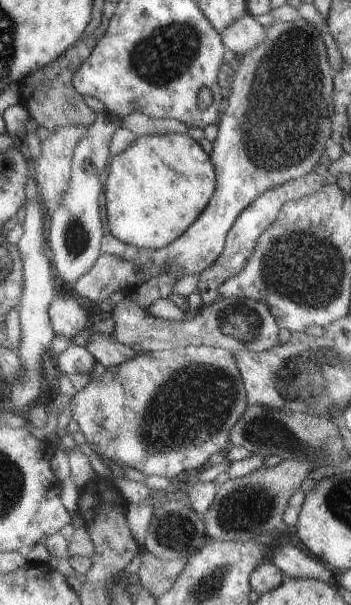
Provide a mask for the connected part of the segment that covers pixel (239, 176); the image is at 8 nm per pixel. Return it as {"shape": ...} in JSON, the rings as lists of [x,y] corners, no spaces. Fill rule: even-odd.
{"shape":[[[300,17],[288,22],[276,20],[266,29],[267,39],[244,54],[238,71],[234,73],[231,95],[224,101],[218,121],[218,134],[209,155],[216,174],[215,190],[198,219],[179,238],[157,250],[125,244],[108,231],[105,232],[101,241],[101,253],[112,254],[134,264],[137,269],[136,285],[142,285],[151,277],[164,273],[176,279],[202,273],[220,257],[228,230],[255,197],[267,189],[312,171],[320,163],[325,145],[335,128],[330,119],[334,113],[333,73],[328,63],[326,44],[319,29]]]}

